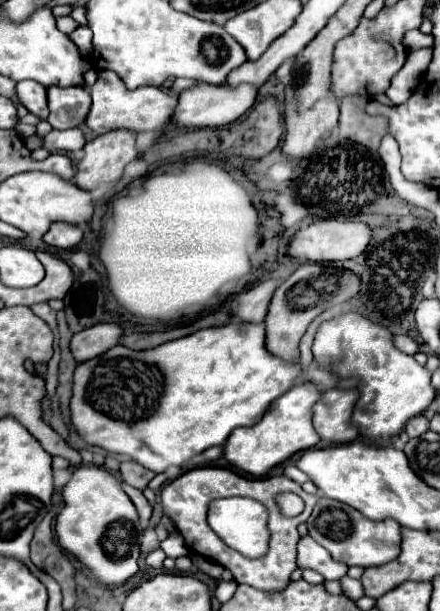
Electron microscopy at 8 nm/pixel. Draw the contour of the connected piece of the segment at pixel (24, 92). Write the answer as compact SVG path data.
M22 80L16 86L16 94L22 106L28 108L40 120L48 118L48 102L46 102L46 88L34 80Z

